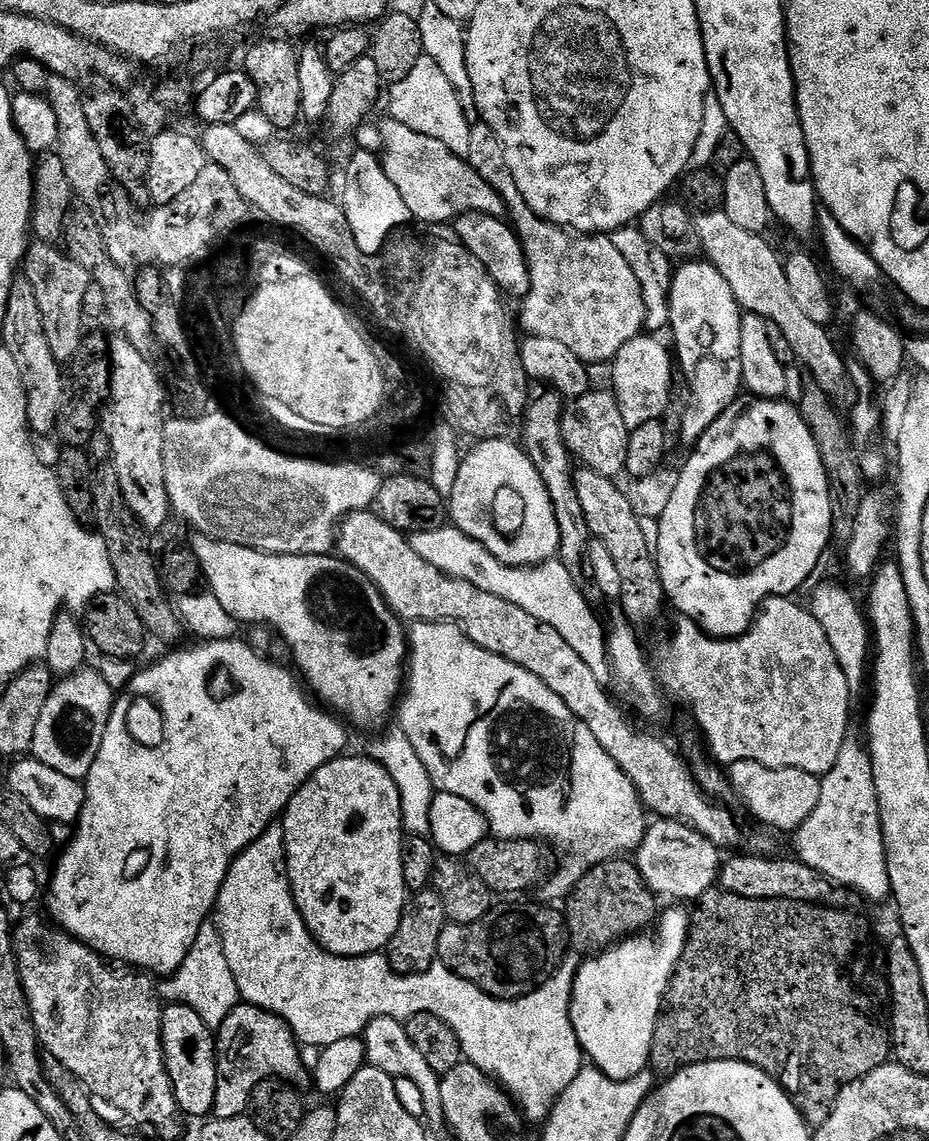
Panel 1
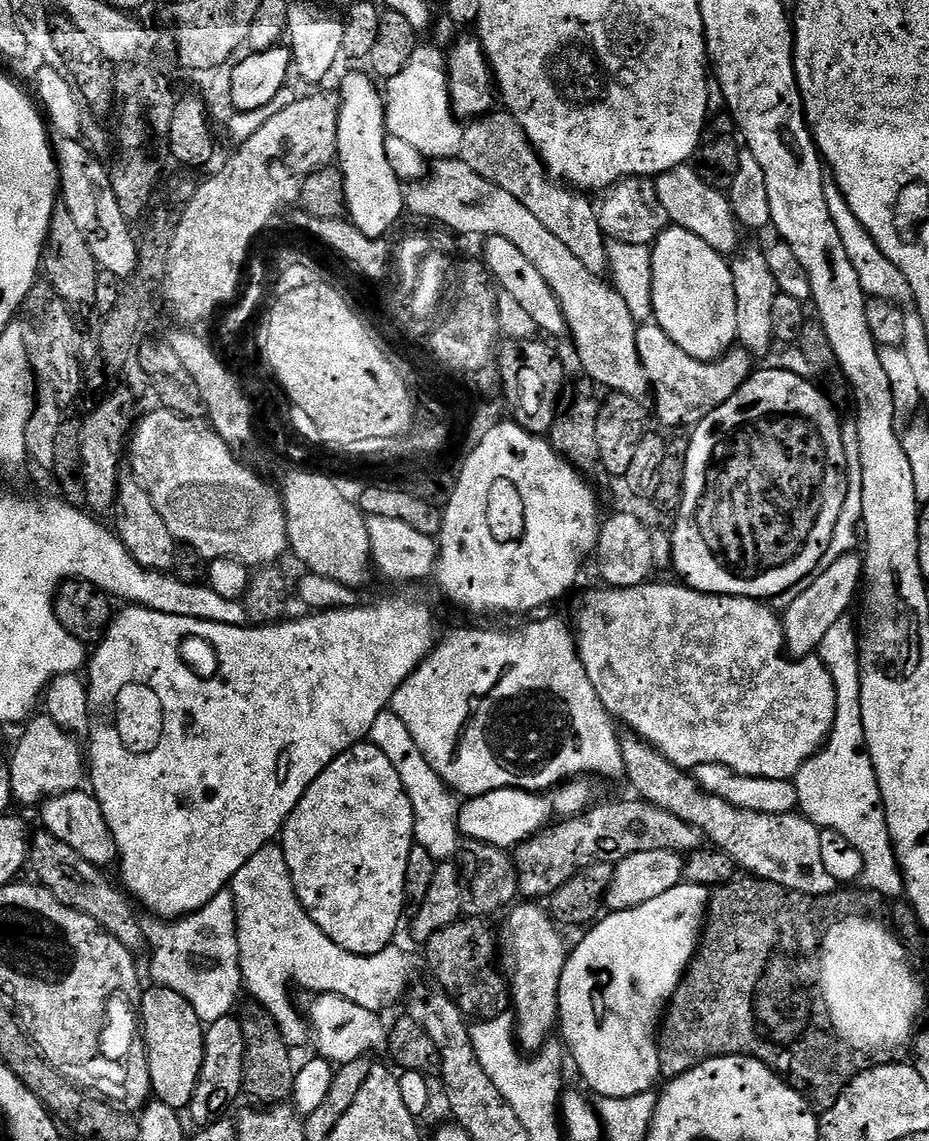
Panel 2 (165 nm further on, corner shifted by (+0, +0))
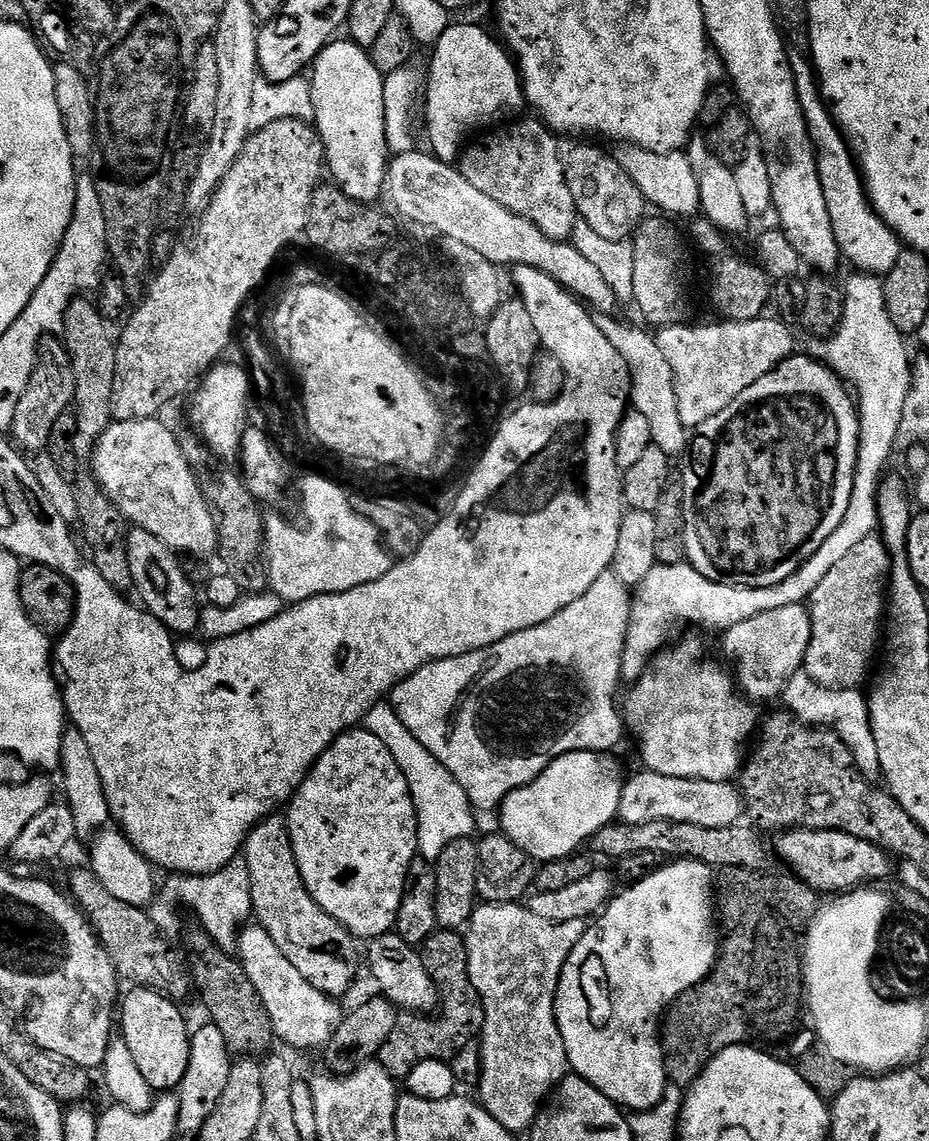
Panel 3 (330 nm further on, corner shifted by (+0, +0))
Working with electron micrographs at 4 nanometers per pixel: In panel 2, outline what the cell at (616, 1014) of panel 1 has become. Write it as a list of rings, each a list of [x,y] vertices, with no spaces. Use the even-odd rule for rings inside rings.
[[[682,882],[660,897],[642,902],[642,906],[608,912],[585,931],[589,932],[581,938],[580,945],[569,951],[560,979],[558,1032],[564,1035],[563,1043],[570,1053],[571,1063],[572,1060],[576,1063],[581,1078],[596,1091],[597,1097],[630,1098],[657,1087],[656,1080],[661,1079],[658,1029],[668,1001],[676,993],[676,987],[696,954],[709,899],[709,889]]]

